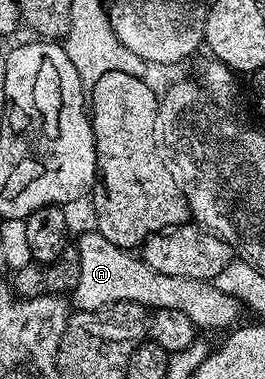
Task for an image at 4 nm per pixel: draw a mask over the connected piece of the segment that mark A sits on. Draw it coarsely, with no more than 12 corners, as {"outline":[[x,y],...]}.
{"outline":[[95,229],[75,243],[82,311],[179,309],[202,332],[243,312],[216,282],[167,277]]}

